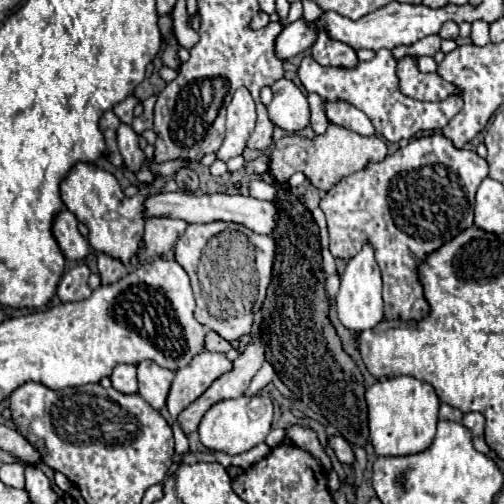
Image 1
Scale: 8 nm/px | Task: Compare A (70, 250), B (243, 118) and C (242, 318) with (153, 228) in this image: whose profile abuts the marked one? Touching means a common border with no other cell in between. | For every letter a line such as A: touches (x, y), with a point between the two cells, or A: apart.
A: apart
B: apart
C: touches (180, 236)

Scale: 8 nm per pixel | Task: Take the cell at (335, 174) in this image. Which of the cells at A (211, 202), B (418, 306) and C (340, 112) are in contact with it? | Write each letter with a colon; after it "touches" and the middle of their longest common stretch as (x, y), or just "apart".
A: apart
B: touches (355, 171)
C: touches (350, 130)

